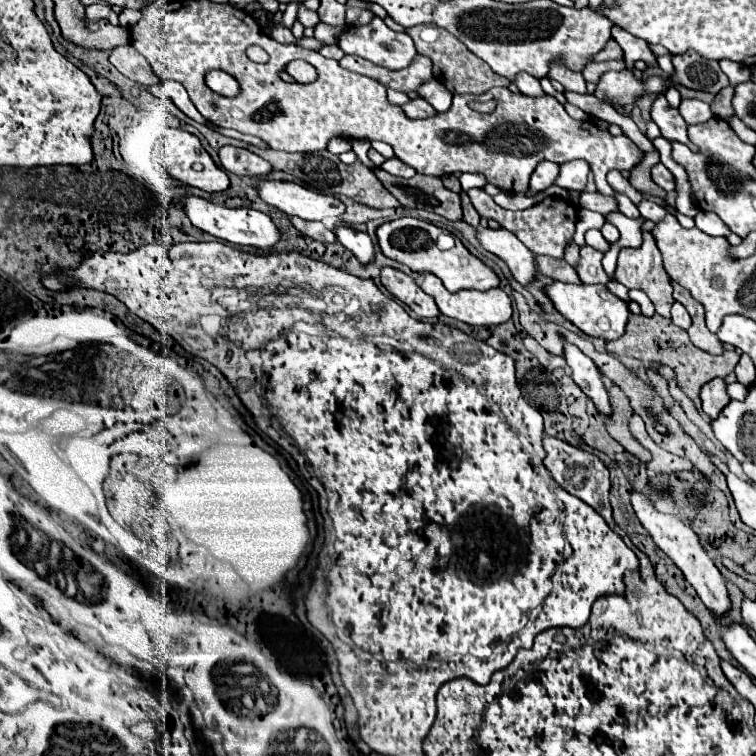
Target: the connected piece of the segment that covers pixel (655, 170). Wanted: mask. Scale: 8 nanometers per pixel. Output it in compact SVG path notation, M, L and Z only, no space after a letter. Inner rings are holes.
M659 162L651 169L651 177L652 180L655 181L659 187L663 187L667 193L675 189L675 177L673 177L673 173L671 173L663 163Z

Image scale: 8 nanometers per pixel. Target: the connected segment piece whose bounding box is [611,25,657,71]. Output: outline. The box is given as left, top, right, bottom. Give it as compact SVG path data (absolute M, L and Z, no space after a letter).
M617 25L611 29L611 35L621 45L621 49L625 51L625 63L628 70L634 70L634 63L637 59L647 61L647 63L657 63L657 55L651 51L651 47L649 47L647 41L643 41L639 37L631 35L631 33L627 33L625 29L621 29Z

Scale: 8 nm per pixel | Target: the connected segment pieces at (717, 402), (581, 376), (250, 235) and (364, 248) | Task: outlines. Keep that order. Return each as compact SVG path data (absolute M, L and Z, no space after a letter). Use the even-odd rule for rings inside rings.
M713 379L705 387L701 387L701 401L703 401L703 411L711 419L715 419L715 415L729 403L729 395L725 391L725 381Z
M563 339L563 347L565 347L563 357L567 361L569 375L573 377L573 381L583 389L583 393L587 397L593 399L593 403L595 403L599 413L609 415L611 413L609 395L607 395L605 385L603 385L603 381L599 377L597 365L587 355L583 355L583 351L579 347L575 347L573 343L569 343L565 339Z
M189 195L185 199L185 211L187 211L187 215L189 215L189 219L195 227L199 227L205 233L215 235L217 239L223 239L223 241L229 241L229 243L235 243L235 245L251 245L251 247L257 247L257 249L273 249L281 241L281 231L271 221L271 217L261 213L261 211L255 211L255 209L247 209L247 207L229 209L229 207L205 201L201 197Z
M339 225L335 227L335 235L337 235L337 241L345 245L361 263L371 263L375 259L375 247L367 233Z

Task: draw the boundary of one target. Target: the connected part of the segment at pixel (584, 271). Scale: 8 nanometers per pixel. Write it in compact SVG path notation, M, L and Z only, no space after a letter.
M581 247L581 261L577 265L579 277L584 284L603 284L606 285L610 277L605 271L600 271L602 253L592 247Z

